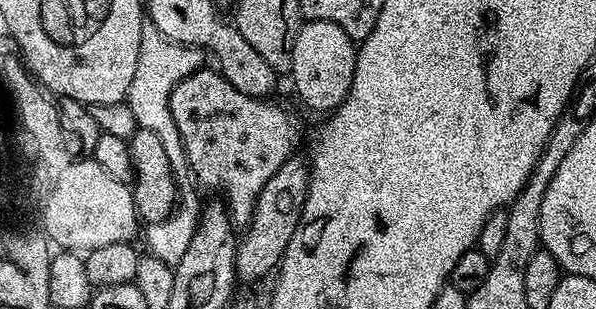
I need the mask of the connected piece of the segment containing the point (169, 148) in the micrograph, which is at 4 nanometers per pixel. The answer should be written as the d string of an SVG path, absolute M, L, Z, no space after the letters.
M149 18L143 19L141 24L140 34L140 51L139 57L136 60L135 73L132 74L132 81L129 90L126 94L125 103L128 104L129 109L132 110L133 117L136 118L137 124L140 128L151 130L152 134L156 134L160 142L163 143L164 154L168 157L171 170L174 172L175 184L177 185L177 198L175 200L175 208L172 215L170 215L164 222L147 225L146 244L147 251L164 261L170 267L180 262L184 253L188 250L188 245L192 242L192 237L195 234L195 228L198 225L201 211L204 207L203 200L200 200L202 194L198 180L195 174L190 170L187 162L187 154L184 150L183 139L180 138L180 132L176 127L176 122L172 118L170 110L171 92L180 82L186 77L190 77L201 69L206 60L206 54L203 49L192 47L190 45L174 43L167 39L166 36L160 34L155 24Z

